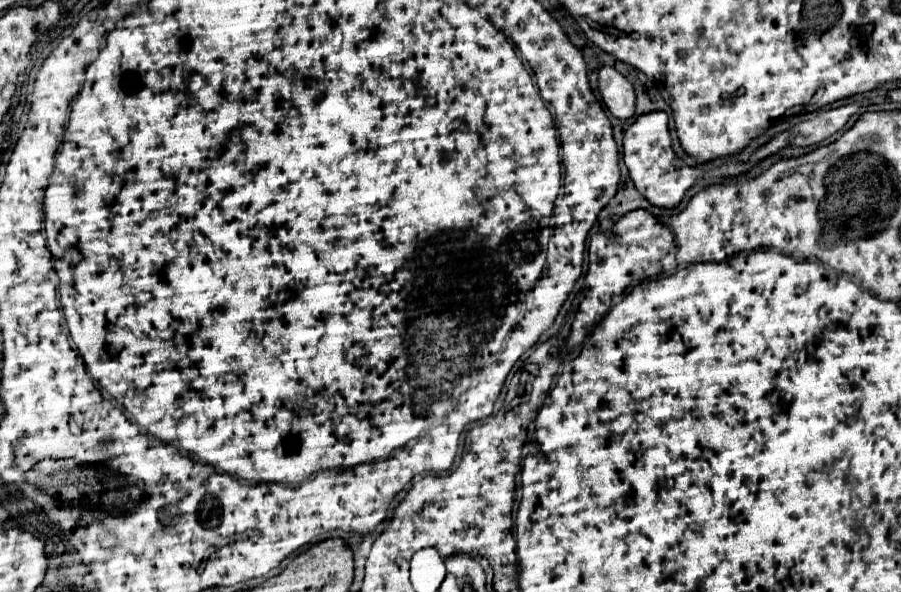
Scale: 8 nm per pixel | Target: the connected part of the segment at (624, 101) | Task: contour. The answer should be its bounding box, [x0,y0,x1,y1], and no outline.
[597,67,635,119]

